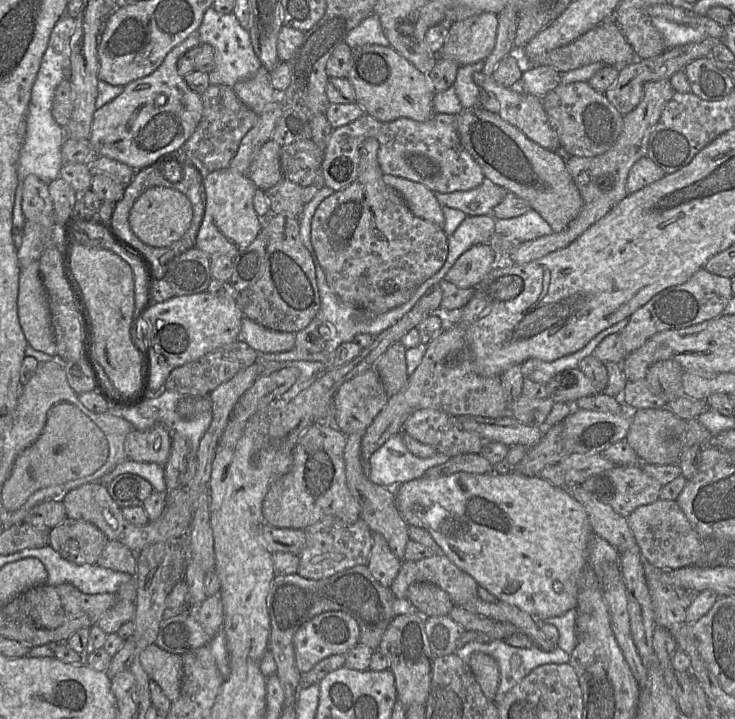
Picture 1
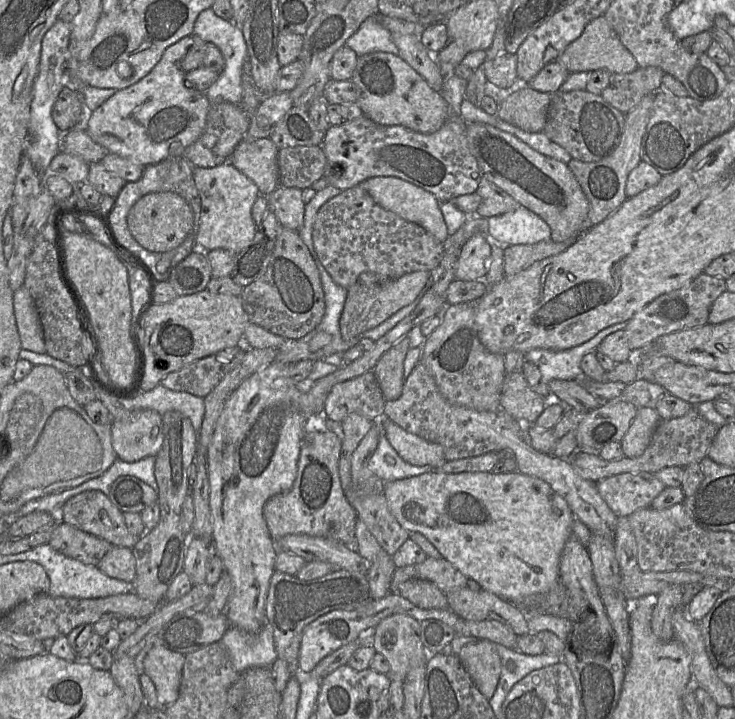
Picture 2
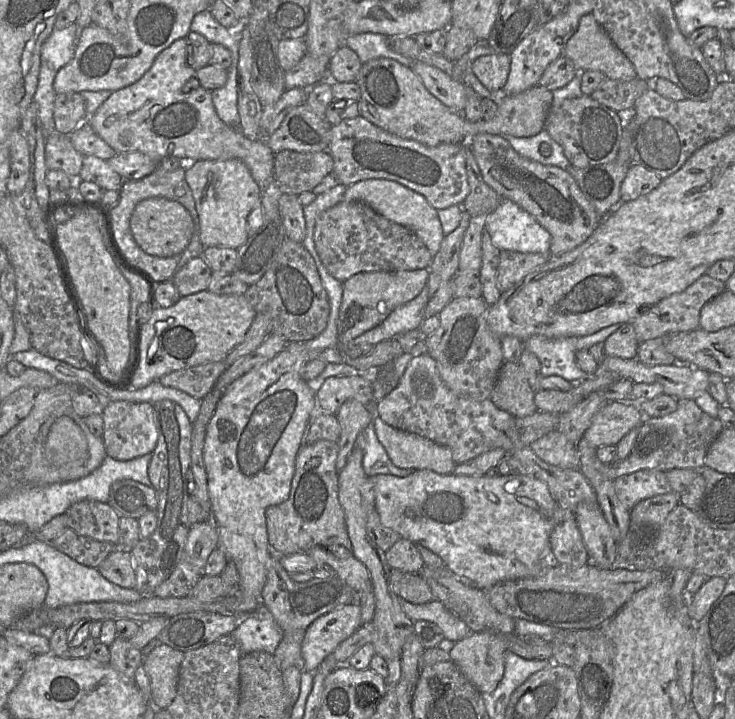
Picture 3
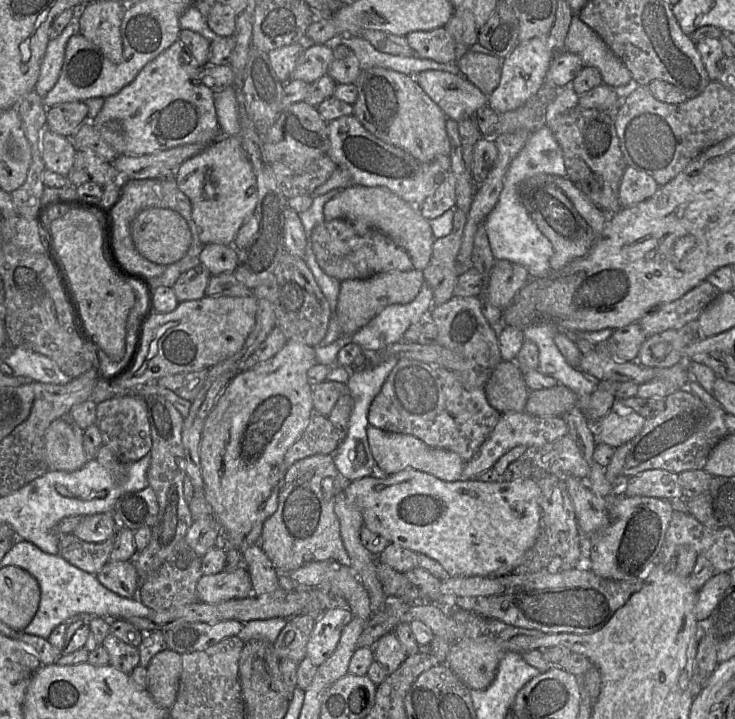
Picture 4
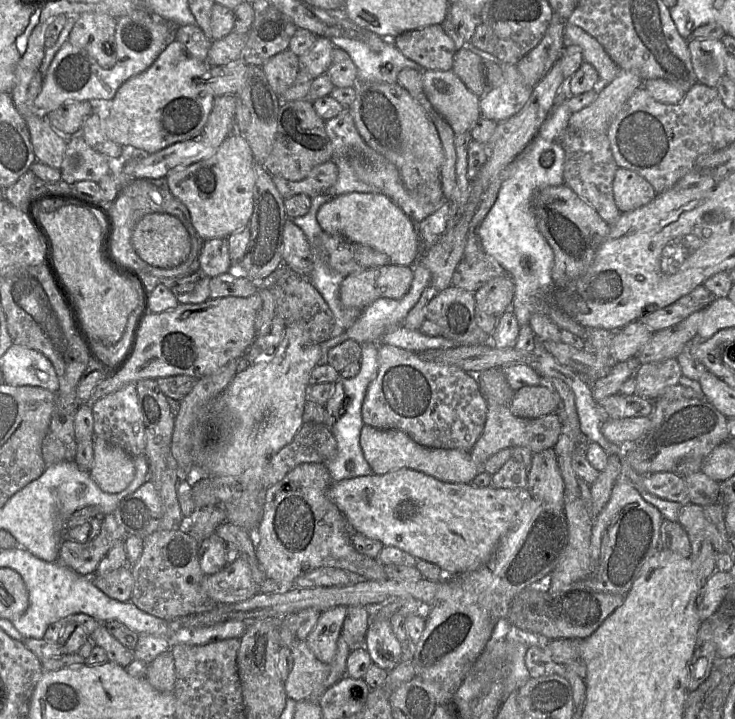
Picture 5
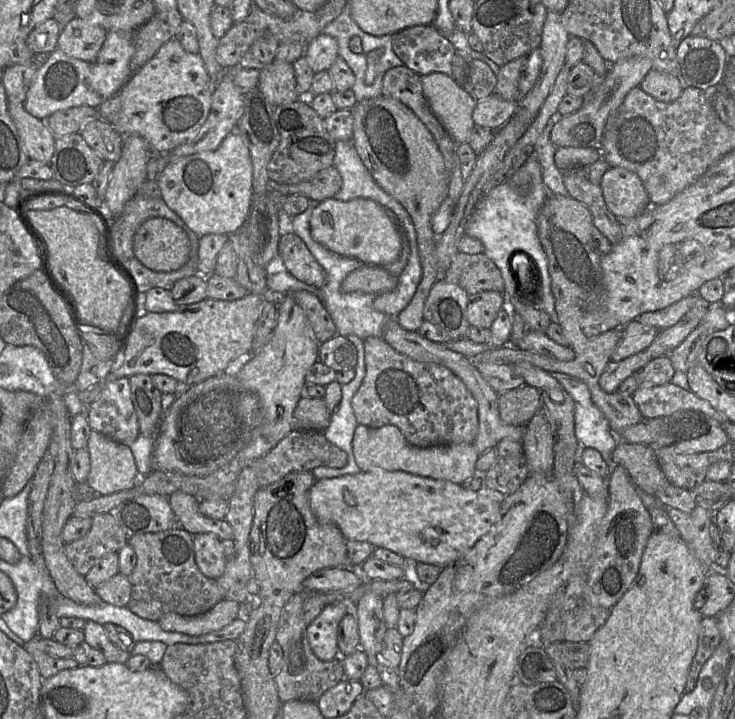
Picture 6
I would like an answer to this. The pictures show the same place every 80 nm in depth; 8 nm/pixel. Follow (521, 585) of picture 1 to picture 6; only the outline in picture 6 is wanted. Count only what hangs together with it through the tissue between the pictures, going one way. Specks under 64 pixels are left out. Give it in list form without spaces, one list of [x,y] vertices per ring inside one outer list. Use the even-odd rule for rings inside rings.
[[[374,470],[316,480],[310,489],[310,507],[320,523],[336,525],[347,541],[364,541],[375,548],[391,550],[412,564],[426,563],[445,568],[462,557],[500,520],[500,508],[505,497],[485,484],[473,491],[461,484],[405,471]]]

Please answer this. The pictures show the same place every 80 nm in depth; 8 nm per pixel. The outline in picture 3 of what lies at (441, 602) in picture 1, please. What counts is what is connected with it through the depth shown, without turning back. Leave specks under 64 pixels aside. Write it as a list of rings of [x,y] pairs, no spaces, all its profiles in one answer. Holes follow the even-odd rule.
[[[391,570],[389,587],[399,598],[412,604],[425,604],[434,600],[426,579],[417,573]]]

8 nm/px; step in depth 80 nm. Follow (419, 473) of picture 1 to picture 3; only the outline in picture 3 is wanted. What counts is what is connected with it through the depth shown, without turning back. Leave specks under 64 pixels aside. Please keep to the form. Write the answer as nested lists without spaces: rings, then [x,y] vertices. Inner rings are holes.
[[[371,425],[364,429],[361,434],[365,437],[362,465],[368,477],[373,478],[377,475],[405,477],[414,472],[413,469],[398,468],[392,464]]]

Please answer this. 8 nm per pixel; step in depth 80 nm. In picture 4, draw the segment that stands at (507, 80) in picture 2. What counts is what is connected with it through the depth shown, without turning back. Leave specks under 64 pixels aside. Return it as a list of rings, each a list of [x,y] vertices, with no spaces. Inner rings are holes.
[[[468,50],[456,65],[460,74],[484,95],[490,95],[499,85],[502,59],[496,55],[485,55]]]

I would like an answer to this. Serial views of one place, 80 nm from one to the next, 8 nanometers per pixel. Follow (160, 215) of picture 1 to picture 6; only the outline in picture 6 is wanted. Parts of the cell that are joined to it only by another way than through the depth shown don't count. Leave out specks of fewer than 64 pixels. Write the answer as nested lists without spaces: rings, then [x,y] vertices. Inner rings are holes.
[[[153,217],[138,227],[133,238],[133,251],[147,268],[171,272],[188,261],[190,241],[185,231],[173,221]]]

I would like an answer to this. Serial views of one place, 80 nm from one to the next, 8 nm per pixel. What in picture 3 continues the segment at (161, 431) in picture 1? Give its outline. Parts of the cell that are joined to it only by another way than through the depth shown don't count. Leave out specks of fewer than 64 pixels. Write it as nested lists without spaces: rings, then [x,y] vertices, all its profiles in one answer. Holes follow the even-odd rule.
[[[113,401],[102,410],[103,442],[106,454],[115,460],[129,461],[151,454],[158,441],[153,404],[148,402]]]

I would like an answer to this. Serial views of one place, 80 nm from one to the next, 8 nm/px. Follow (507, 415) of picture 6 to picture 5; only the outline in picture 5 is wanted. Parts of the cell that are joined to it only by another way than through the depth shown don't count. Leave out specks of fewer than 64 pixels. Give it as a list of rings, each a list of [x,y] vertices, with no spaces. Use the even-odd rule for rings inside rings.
[[[525,386],[515,391],[508,407],[513,415],[521,418],[539,418],[558,413],[561,398],[545,386]]]

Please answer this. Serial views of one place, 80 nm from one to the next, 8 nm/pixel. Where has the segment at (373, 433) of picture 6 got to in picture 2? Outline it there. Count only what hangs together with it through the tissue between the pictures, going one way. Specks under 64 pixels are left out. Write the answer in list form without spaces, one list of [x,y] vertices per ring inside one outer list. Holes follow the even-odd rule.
[[[382,418],[381,426],[383,435],[405,462],[414,466],[429,465],[433,469],[445,464],[441,445],[407,432],[388,419]]]

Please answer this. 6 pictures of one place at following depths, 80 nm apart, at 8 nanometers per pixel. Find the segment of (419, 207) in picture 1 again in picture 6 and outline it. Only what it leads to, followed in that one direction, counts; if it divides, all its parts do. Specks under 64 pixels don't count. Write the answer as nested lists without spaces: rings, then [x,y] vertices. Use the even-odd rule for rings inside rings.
[[[325,199],[315,207],[309,222],[311,237],[316,242],[335,254],[355,258],[364,264],[381,267],[391,264],[399,259],[405,244],[393,215],[370,199]]]

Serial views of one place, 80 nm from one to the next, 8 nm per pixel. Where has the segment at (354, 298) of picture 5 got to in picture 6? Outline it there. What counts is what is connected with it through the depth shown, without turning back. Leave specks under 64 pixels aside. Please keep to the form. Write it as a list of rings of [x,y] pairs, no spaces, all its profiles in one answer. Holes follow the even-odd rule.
[[[364,264],[344,279],[341,289],[345,293],[361,292],[378,295],[394,290],[397,283],[398,277],[391,275],[383,267]]]

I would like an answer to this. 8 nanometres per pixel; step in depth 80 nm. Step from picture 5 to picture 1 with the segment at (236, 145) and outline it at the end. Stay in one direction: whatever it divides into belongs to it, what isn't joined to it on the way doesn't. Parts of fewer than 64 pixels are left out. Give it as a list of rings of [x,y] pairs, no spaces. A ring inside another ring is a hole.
[[[229,167],[204,174],[204,216],[197,233],[195,247],[208,255],[223,253],[236,257],[258,236],[263,227],[263,219],[254,209],[256,186],[247,177]]]

